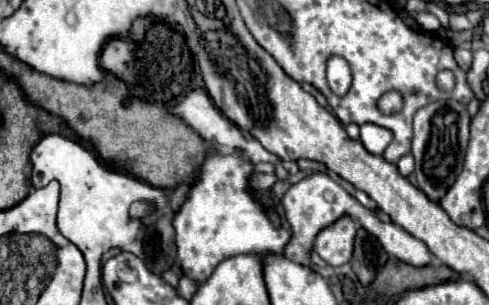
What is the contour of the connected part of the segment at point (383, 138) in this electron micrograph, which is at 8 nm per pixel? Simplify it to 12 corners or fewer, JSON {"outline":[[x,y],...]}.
{"outline":[[377,124],[361,126],[361,144],[371,154],[383,154],[393,132]]}

